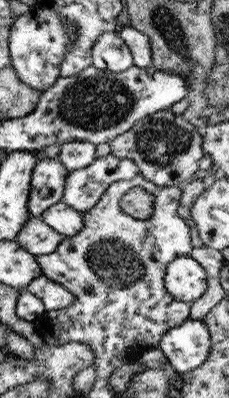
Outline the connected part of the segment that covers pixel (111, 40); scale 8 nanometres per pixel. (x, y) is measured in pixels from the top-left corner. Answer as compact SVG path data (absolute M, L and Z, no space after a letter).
M116 31L101 34L91 53L93 65L98 70L122 72L133 65L130 49Z

